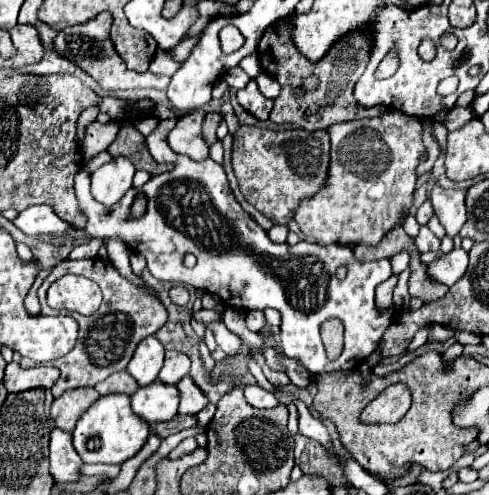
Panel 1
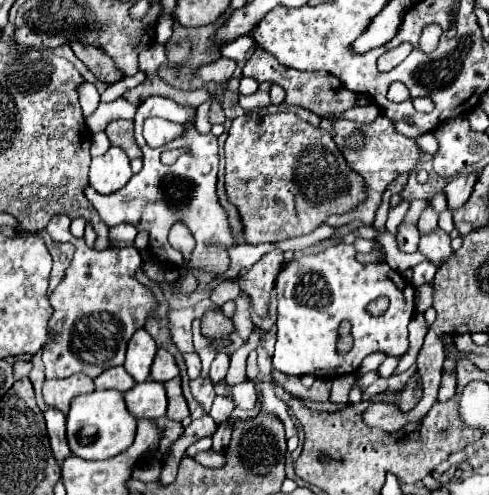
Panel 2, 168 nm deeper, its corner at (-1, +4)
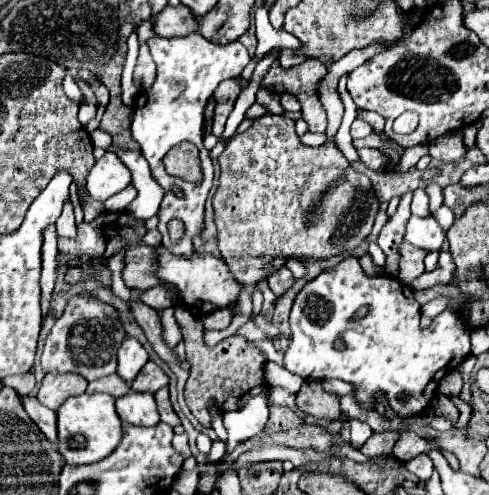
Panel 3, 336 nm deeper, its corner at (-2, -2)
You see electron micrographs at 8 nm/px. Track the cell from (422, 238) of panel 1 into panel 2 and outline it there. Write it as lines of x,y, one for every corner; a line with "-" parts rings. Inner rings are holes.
428,207
422,213
422,217
418,221
418,229
420,229
420,233
432,233
434,229
438,229
438,215
432,211
432,207

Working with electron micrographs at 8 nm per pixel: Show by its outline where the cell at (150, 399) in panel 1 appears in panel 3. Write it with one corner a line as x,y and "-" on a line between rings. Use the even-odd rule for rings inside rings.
127,393
127,397
119,397
117,399
117,415
123,423
137,425
137,427
155,427
159,423
157,403
151,393

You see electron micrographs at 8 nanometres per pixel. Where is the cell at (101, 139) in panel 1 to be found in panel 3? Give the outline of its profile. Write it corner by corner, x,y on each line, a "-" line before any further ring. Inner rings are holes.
67,73
67,75
65,75
65,79
63,79
63,89
65,89
65,93
67,93
73,101
81,103
81,91
79,91
79,87
77,87
75,79
71,77
71,73

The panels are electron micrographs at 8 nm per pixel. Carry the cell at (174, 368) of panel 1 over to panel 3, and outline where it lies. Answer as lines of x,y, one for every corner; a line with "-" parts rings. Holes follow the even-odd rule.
149,361
139,371
139,375
135,377
135,381
131,385
131,391
137,391
137,393
155,393
161,387
165,387
167,383
169,383
169,377
163,373
163,369
159,365
155,365
153,361

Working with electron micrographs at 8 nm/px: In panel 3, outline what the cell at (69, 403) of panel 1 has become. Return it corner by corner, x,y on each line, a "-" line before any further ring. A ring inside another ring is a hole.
47,373
43,385
37,391
37,399
57,411
57,407
71,395
81,395
87,389
87,379
75,373

